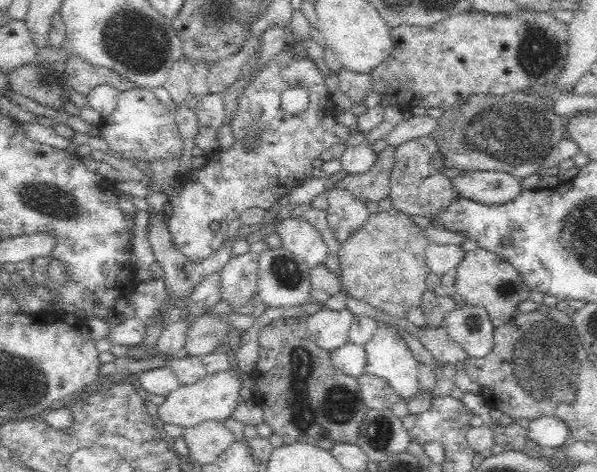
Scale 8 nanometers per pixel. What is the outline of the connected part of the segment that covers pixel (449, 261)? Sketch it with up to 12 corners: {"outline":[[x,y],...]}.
{"outline":[[429,243],[426,263],[436,276],[455,277],[465,251],[454,244]]}

